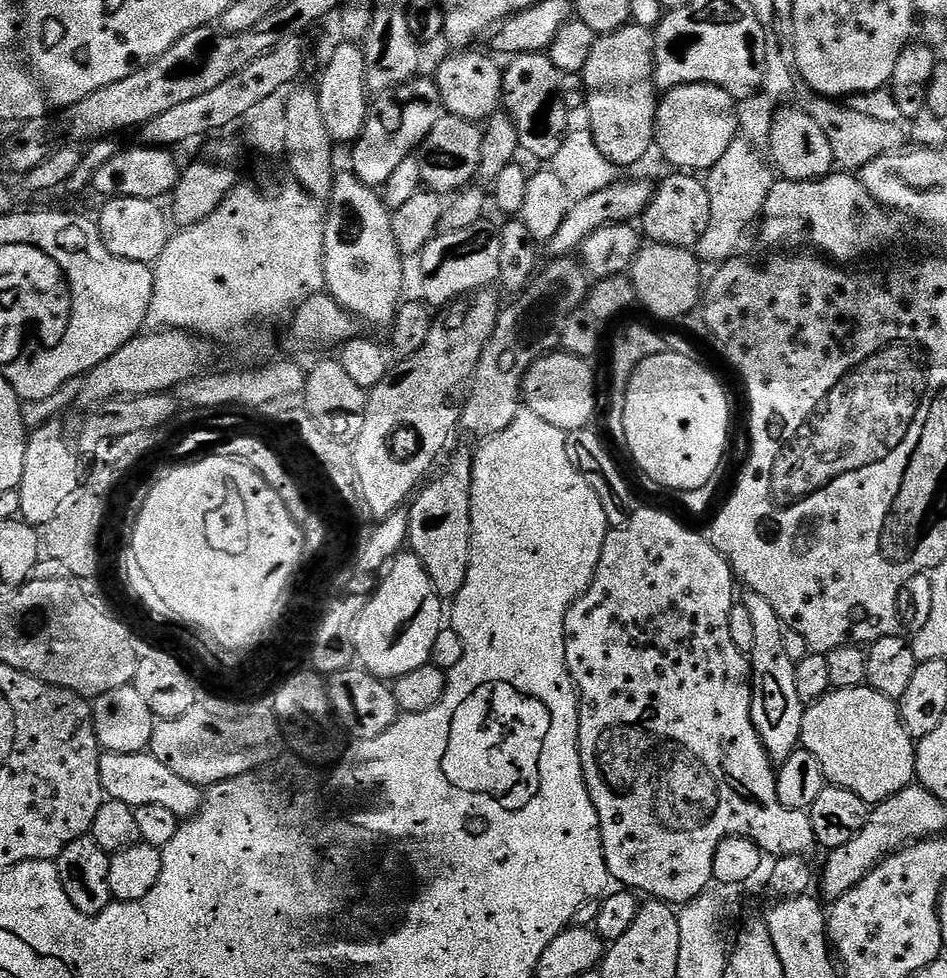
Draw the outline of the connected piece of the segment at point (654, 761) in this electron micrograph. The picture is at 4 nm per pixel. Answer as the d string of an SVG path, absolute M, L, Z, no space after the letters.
M637 507L628 521L615 525L609 531L602 546L602 558L596 567L596 577L592 580L592 585L568 607L564 623L566 662L576 684L576 691L580 693L582 770L588 793L594 802L594 810L598 814L609 877L615 883L617 880L620 883L617 885L625 889L645 892L645 897L663 900L673 906L686 905L709 891L708 884L713 883L712 871L718 846L734 836L755 840L761 851L769 857L772 855L772 858L800 856L817 847L811 815L804 810L782 806L776 789L777 769L752 721L750 660L742 650L738 650L738 646L734 646L734 638L730 638L730 614L732 605L738 600L736 587L738 584L727 558L713 546L705 533L703 536L702 533L687 528L668 512Z

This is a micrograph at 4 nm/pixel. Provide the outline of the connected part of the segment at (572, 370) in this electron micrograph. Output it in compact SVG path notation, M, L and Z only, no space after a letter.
M563 350L541 355L524 376L522 400L527 411L538 414L538 418L550 422L550 426L558 426L566 434L589 427L596 412L596 384L588 364L591 363L587 359L570 356Z

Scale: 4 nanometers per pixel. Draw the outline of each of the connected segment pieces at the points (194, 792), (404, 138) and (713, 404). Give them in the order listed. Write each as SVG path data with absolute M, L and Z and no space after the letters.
M104 752L100 757L100 777L105 797L109 800L126 802L126 806L136 809L138 806L166 806L166 810L174 810L181 818L195 816L200 808L202 792L197 785L186 782L169 770L158 758L148 752L138 754L114 754Z
M417 78L399 89L398 96L400 105L397 108L384 108L381 112L373 111L369 115L368 123L364 125L364 133L351 145L350 171L373 190L384 185L386 178L394 174L395 168L423 145L430 130L440 121L442 115L435 79Z
M667 351L643 360L634 370L624 393L624 431L622 439L632 451L632 460L653 480L664 488L673 488L680 494L707 488L713 482L724 451L728 448L728 423L732 412L728 409L728 396L720 380L708 368L691 360L684 352Z

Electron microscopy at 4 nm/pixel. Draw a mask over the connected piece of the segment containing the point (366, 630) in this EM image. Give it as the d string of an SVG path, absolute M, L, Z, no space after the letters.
M397 554L392 557L387 568L388 573L384 577L383 575L379 577L380 585L378 585L378 580L374 591L363 601L355 617L356 629L352 635L352 641L356 647L355 659L362 665L364 671L379 676L385 682L394 682L402 674L410 674L410 670L418 670L430 663L434 650L434 638L438 638L440 629L446 620L446 608L445 605L444 608L440 605L442 597L436 591L430 574L426 574L417 556Z

